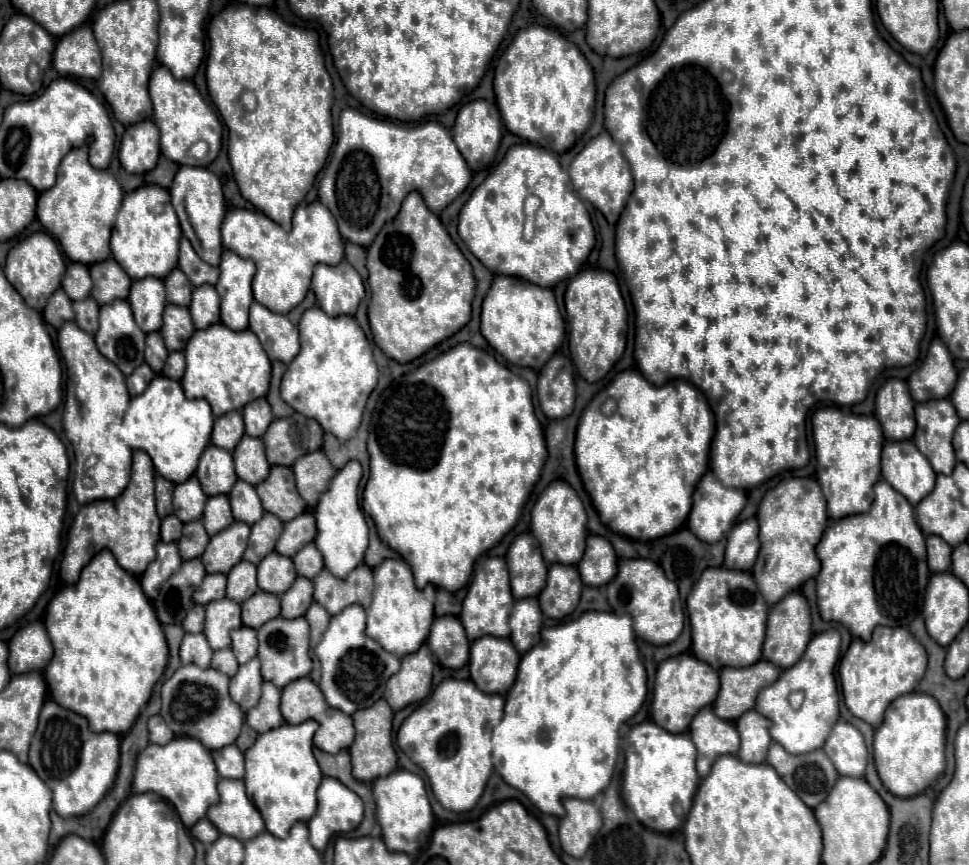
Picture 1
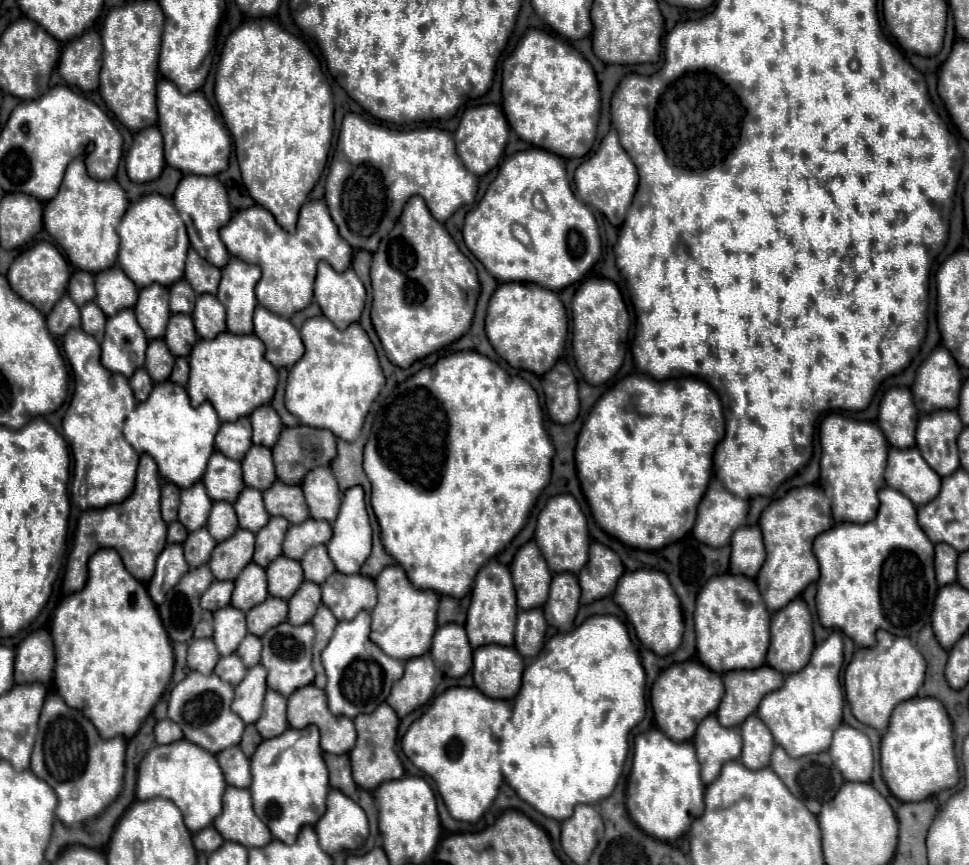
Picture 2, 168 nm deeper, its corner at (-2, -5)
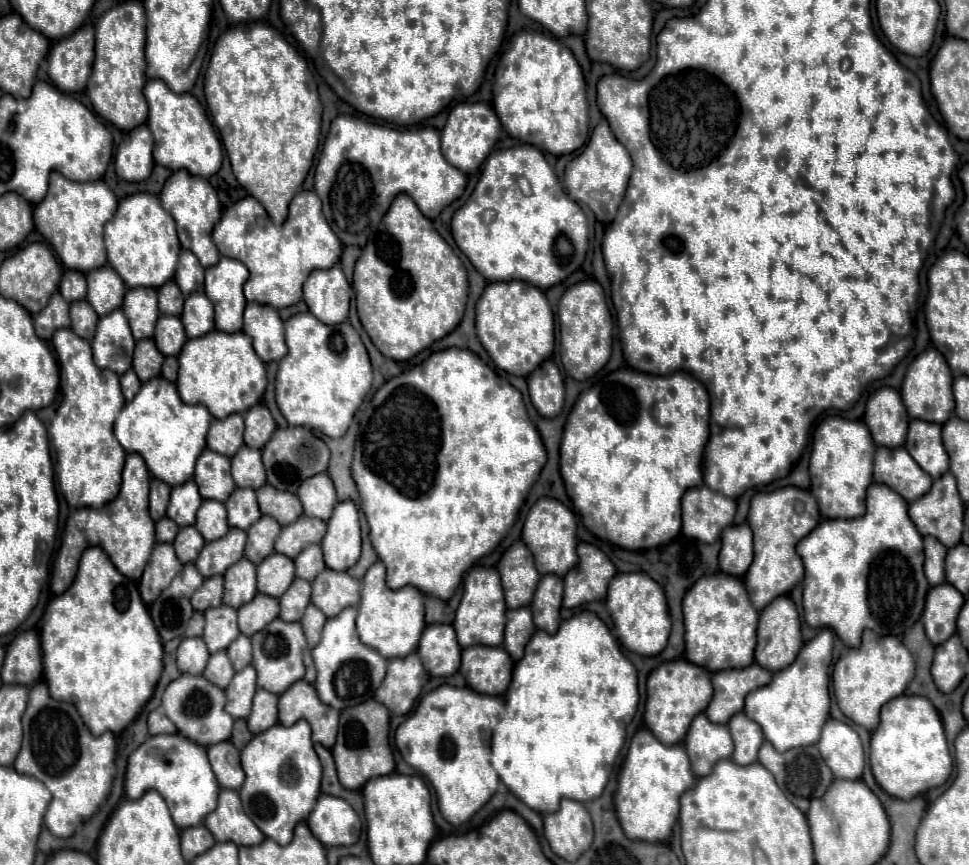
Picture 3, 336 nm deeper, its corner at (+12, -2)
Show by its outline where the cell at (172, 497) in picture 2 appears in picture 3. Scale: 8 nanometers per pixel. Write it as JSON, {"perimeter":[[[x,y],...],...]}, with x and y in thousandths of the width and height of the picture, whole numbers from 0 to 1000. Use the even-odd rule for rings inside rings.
{"perimeter":[[[163,554],[155,556],[155,595],[159,602],[165,602],[171,595],[175,568],[178,563],[171,561],[169,556],[163,556]]]}

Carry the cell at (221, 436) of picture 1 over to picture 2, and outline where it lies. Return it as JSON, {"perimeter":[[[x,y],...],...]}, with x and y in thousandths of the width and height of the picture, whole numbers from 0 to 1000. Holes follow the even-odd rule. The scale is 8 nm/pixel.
{"perimeter":[[[248,483],[244,488],[231,488],[223,502],[223,520],[239,532],[250,532],[252,523],[260,516],[260,492],[258,483]]]}

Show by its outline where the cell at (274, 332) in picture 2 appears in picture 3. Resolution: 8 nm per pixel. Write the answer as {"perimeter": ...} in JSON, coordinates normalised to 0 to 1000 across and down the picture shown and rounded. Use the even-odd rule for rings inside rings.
{"perimeter":[[[256,350],[252,360],[252,385],[260,390],[262,403],[272,420],[289,417],[295,410],[293,373],[285,357]]]}

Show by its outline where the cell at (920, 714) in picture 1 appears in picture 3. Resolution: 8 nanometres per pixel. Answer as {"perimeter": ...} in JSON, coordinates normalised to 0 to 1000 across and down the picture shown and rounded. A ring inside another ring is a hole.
{"perimeter":[[[929,803],[910,817],[908,829],[898,861],[898,887],[908,910],[921,921],[943,924],[958,912],[974,908],[982,894],[982,875],[964,815],[949,803]]]}

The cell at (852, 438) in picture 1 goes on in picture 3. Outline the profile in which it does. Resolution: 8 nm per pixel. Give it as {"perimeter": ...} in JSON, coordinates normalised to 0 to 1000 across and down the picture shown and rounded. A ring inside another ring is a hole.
{"perimeter":[[[869,482],[850,484],[842,501],[836,526],[836,570],[842,575],[850,600],[890,598],[894,593],[894,565],[900,558],[900,531],[904,514],[892,487],[875,487]]]}

